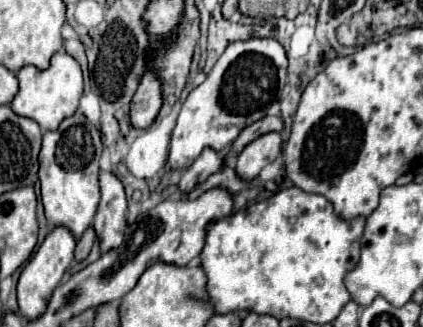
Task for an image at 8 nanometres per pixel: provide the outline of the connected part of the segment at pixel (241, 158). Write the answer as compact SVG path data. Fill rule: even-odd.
M267 132L263 134L263 138L255 138L255 142L249 142L237 156L237 174L245 180L255 178L269 162L279 156L281 142L283 140L279 132Z

